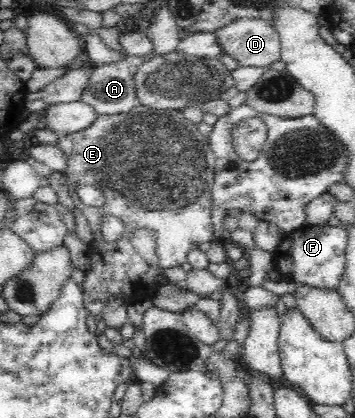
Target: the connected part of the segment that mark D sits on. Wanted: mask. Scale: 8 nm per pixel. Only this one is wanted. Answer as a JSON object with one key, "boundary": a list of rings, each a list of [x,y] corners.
{"boundary":[[[240,17],[212,31],[217,45],[238,62],[239,67],[256,67],[268,70],[275,61],[281,60],[279,34],[269,20],[260,17]]]}

